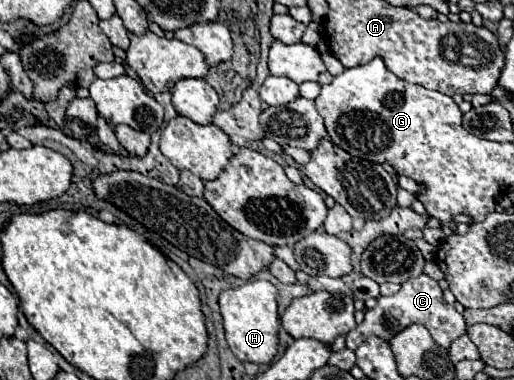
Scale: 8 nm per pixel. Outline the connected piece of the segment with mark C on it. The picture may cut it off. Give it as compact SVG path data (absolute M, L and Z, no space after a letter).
M421 274L417 278L409 278L407 282L401 284L401 290L389 298L379 298L377 300L377 306L375 308L369 308L365 310L365 320L347 334L347 346L351 350L355 350L367 336L379 336L381 340L391 340L399 330L403 330L405 326L409 324L423 324L433 340L443 346L443 348L449 348L449 344L459 338L463 332L465 332L465 318L445 302L443 298L443 290L439 288L439 282L433 280L431 276L427 274Z

